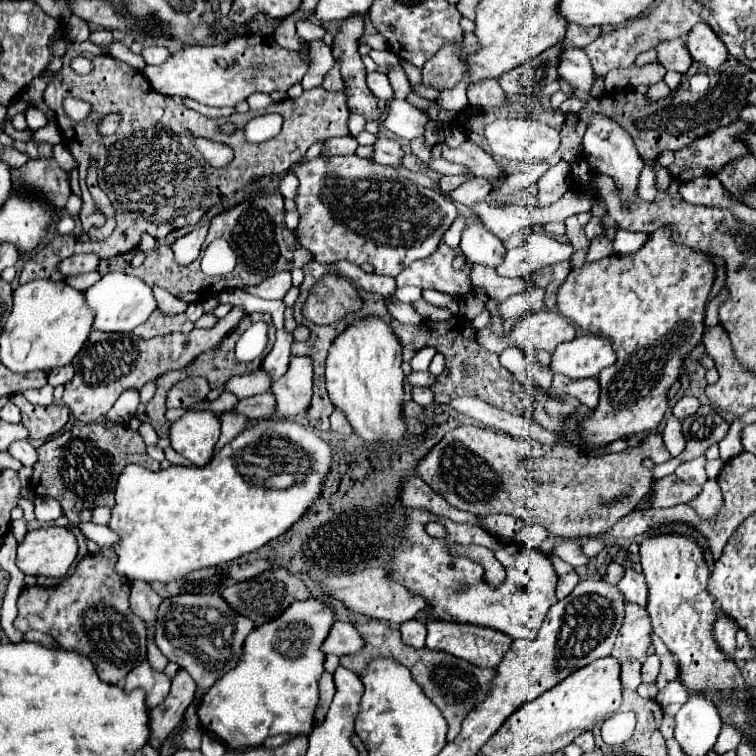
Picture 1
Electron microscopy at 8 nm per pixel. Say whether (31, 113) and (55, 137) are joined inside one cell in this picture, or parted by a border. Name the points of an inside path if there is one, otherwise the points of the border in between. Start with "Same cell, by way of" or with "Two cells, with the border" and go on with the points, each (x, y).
Two cells, with the border (34, 131), (37, 131), (38, 129), (45, 127), (49, 121)

